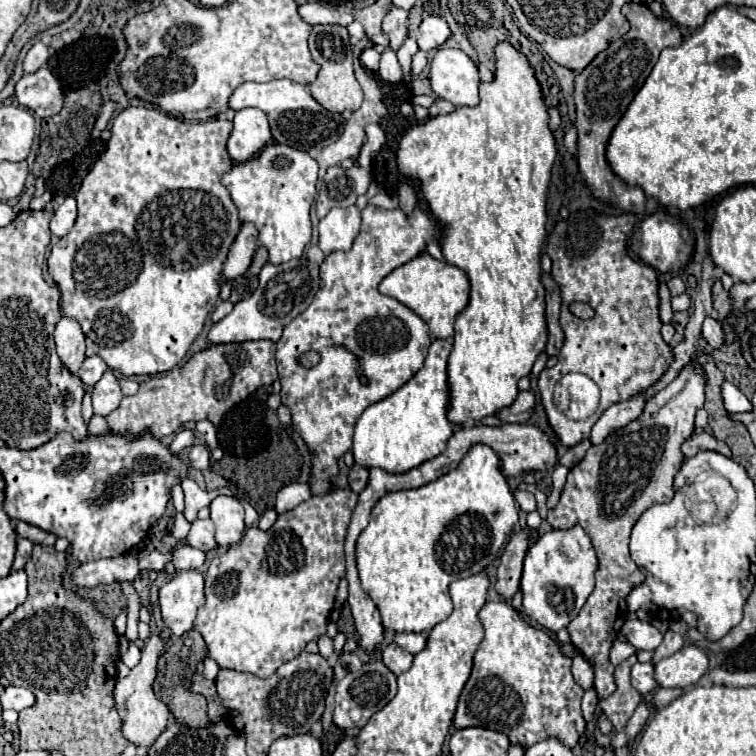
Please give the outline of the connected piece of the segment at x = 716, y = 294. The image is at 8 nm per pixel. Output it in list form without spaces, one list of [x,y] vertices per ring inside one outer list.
[[[717,279],[717,281],[715,281],[715,285],[713,285],[713,307],[715,307],[715,311],[719,313],[719,317],[725,317],[725,315],[727,315],[727,311],[731,309],[731,305],[733,305],[731,295],[723,289],[721,281]]]

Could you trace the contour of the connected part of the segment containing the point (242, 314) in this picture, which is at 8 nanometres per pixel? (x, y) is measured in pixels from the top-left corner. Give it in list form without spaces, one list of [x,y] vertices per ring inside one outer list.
[[[305,257],[291,259],[283,265],[267,263],[259,273],[259,287],[255,289],[255,293],[249,299],[239,301],[225,319],[213,325],[213,329],[209,331],[209,341],[215,345],[255,341],[255,339],[279,341],[283,327],[291,323],[299,313],[303,313],[303,309],[307,309],[319,287],[321,287],[319,265],[311,263]]]

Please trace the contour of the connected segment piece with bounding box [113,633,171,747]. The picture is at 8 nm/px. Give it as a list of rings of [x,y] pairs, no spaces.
[[[161,633],[149,637],[145,647],[141,649],[139,665],[133,667],[125,679],[119,679],[115,685],[115,691],[113,691],[117,711],[123,719],[123,735],[131,743],[141,745],[141,747],[149,747],[159,737],[159,733],[167,727],[169,717],[171,717],[171,711],[167,709],[167,705],[153,693],[153,683],[157,677],[157,661],[165,653],[165,645],[167,645],[167,639]]]

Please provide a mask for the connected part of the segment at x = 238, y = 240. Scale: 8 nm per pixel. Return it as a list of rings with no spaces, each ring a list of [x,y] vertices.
[[[243,223],[241,231],[235,237],[235,241],[231,245],[231,251],[227,255],[225,269],[223,269],[223,279],[235,279],[249,269],[249,265],[253,261],[253,255],[257,251],[257,245],[259,245],[257,235],[259,235],[259,231],[255,229],[255,225]]]

